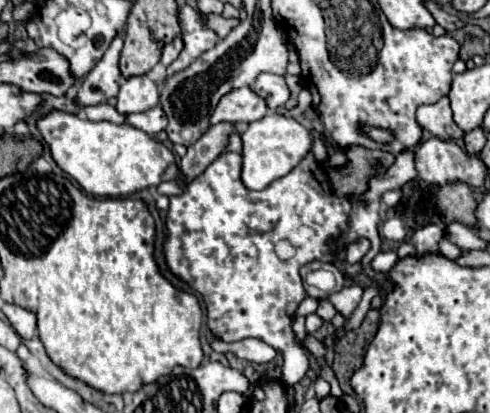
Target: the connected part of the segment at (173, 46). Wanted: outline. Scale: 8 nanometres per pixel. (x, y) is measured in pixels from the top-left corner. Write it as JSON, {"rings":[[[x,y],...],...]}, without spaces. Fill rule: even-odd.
{"rings":[[[180,36],[174,38],[170,44],[166,44],[164,50],[162,50],[162,64],[164,66],[170,66],[178,58],[178,54],[182,52],[182,48],[184,48],[184,44],[182,44],[182,38]]]}

